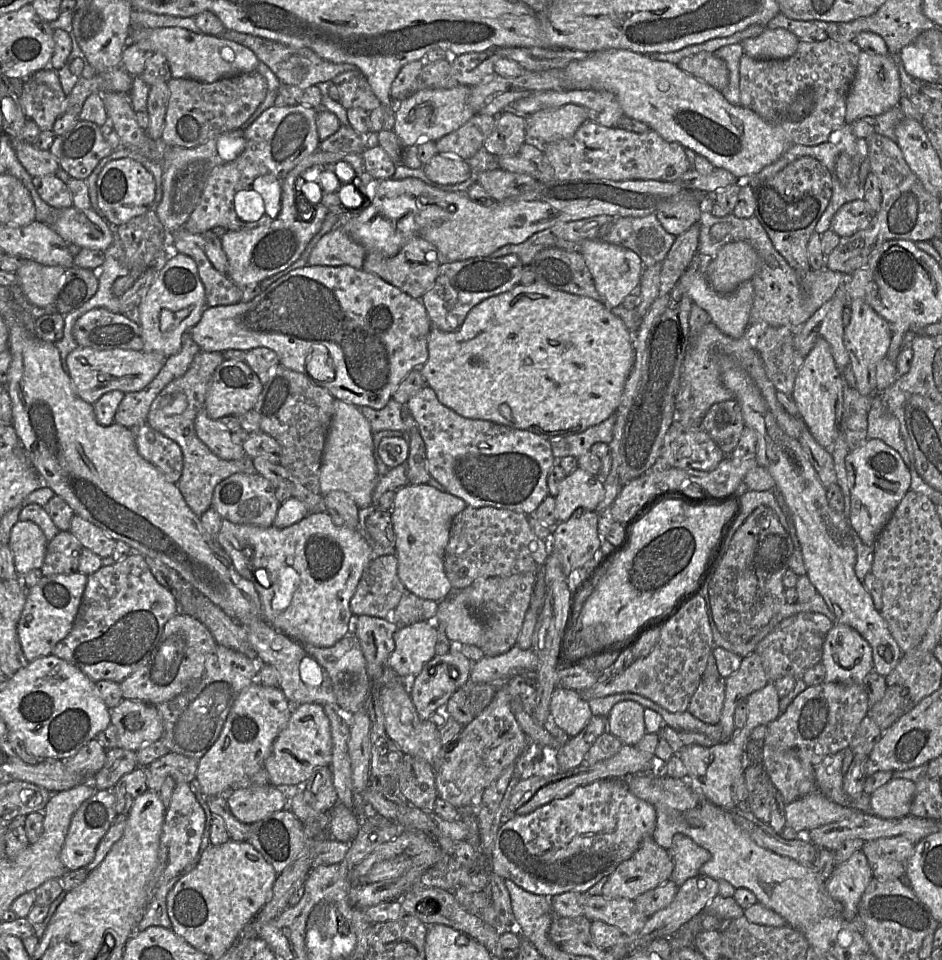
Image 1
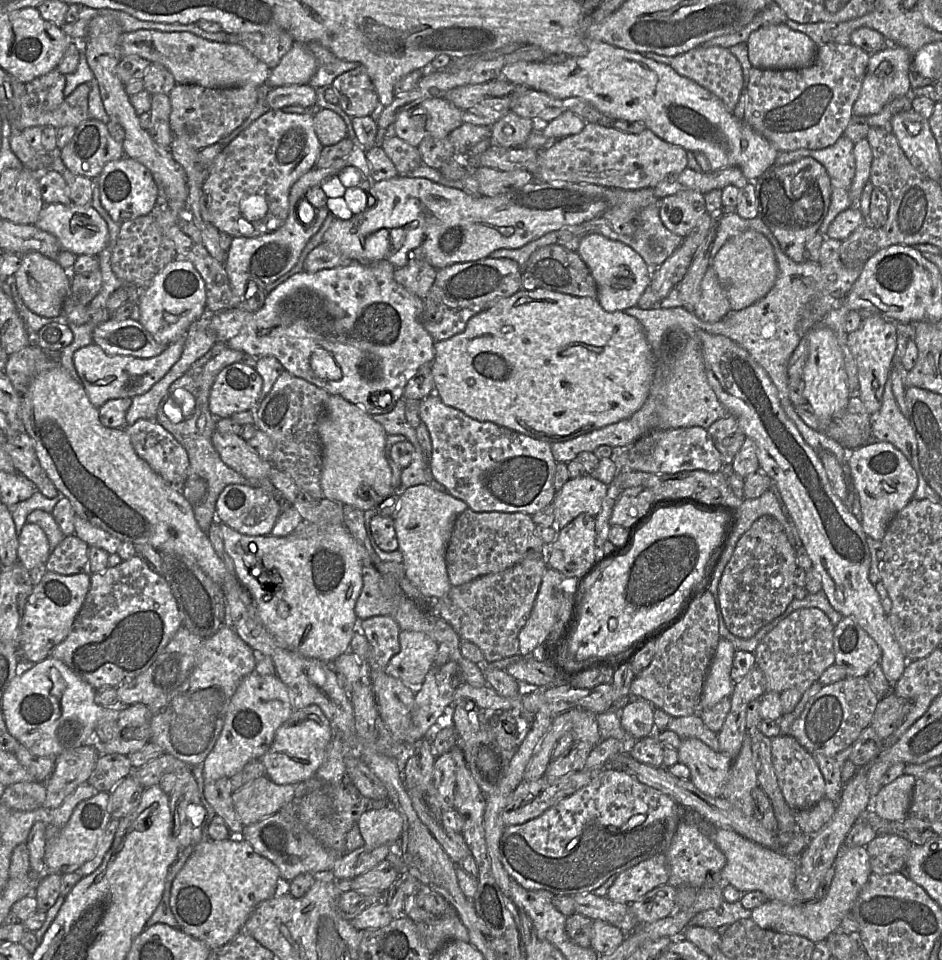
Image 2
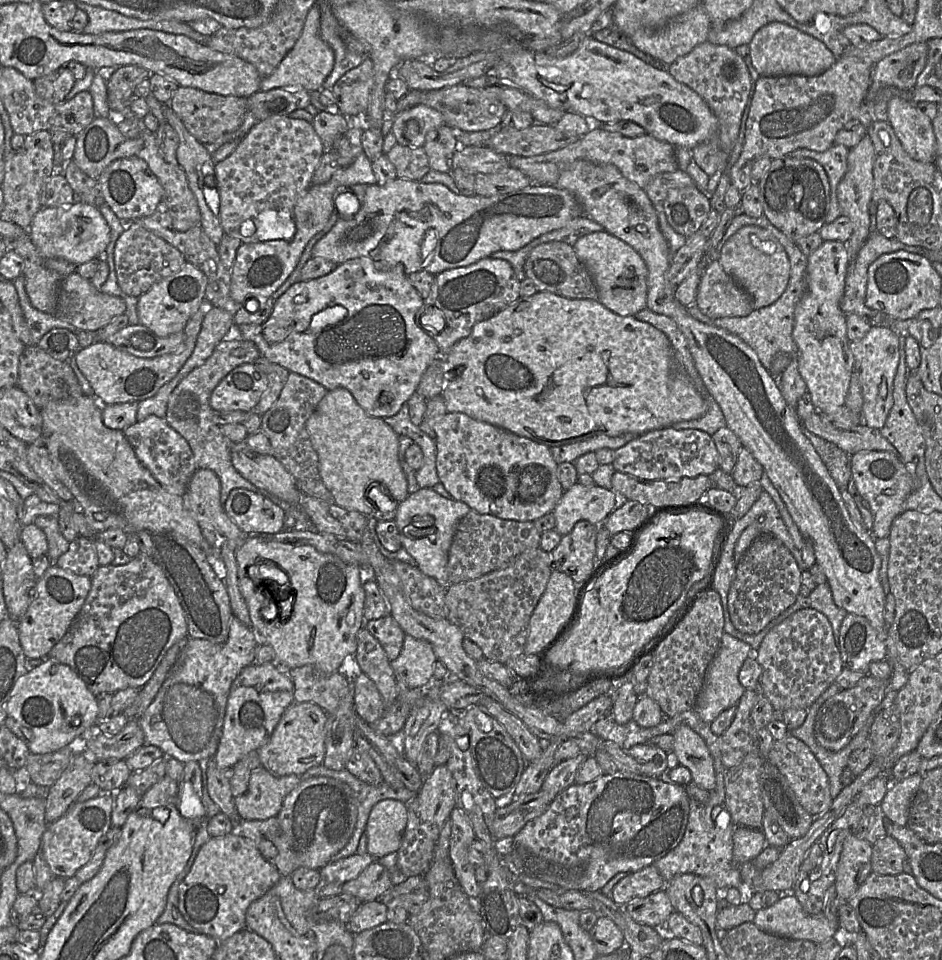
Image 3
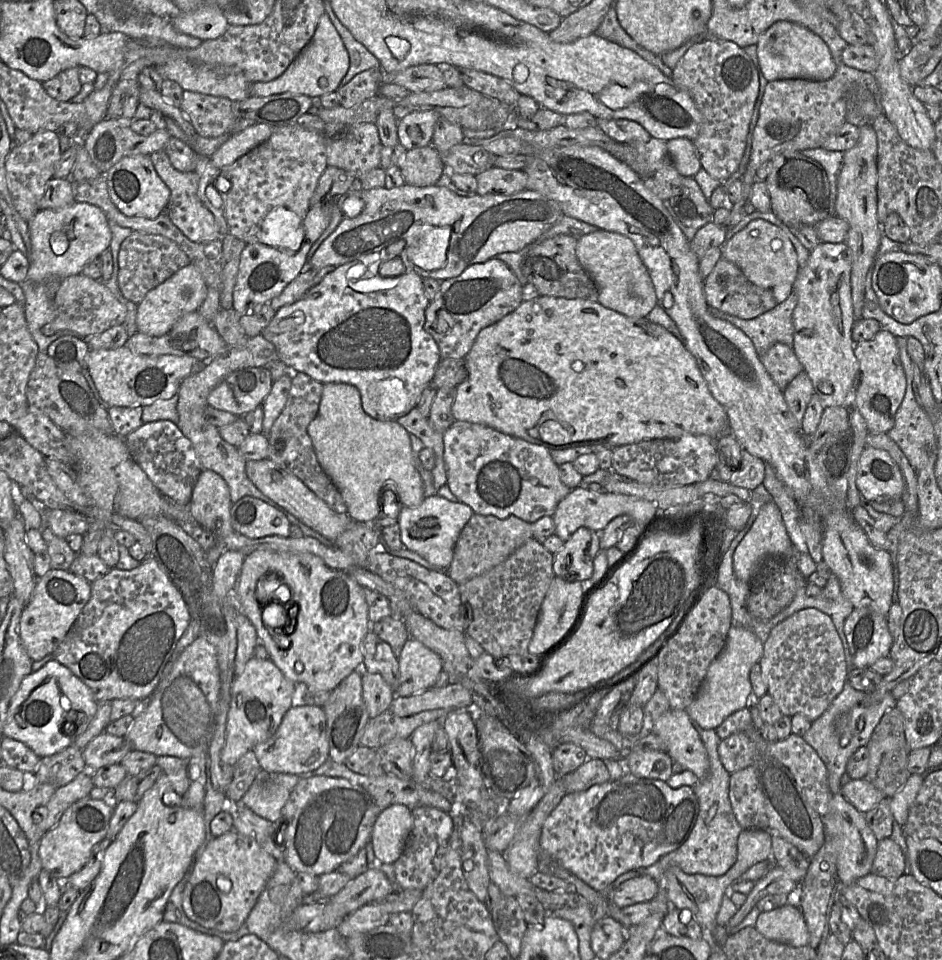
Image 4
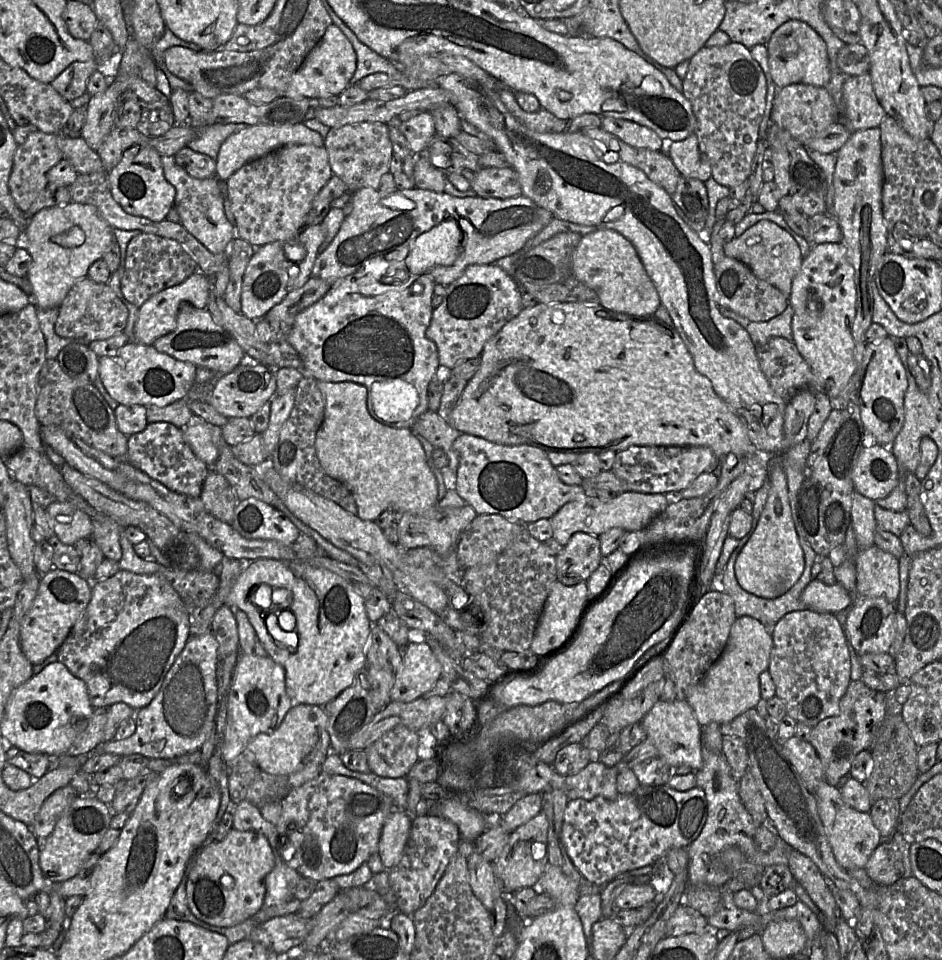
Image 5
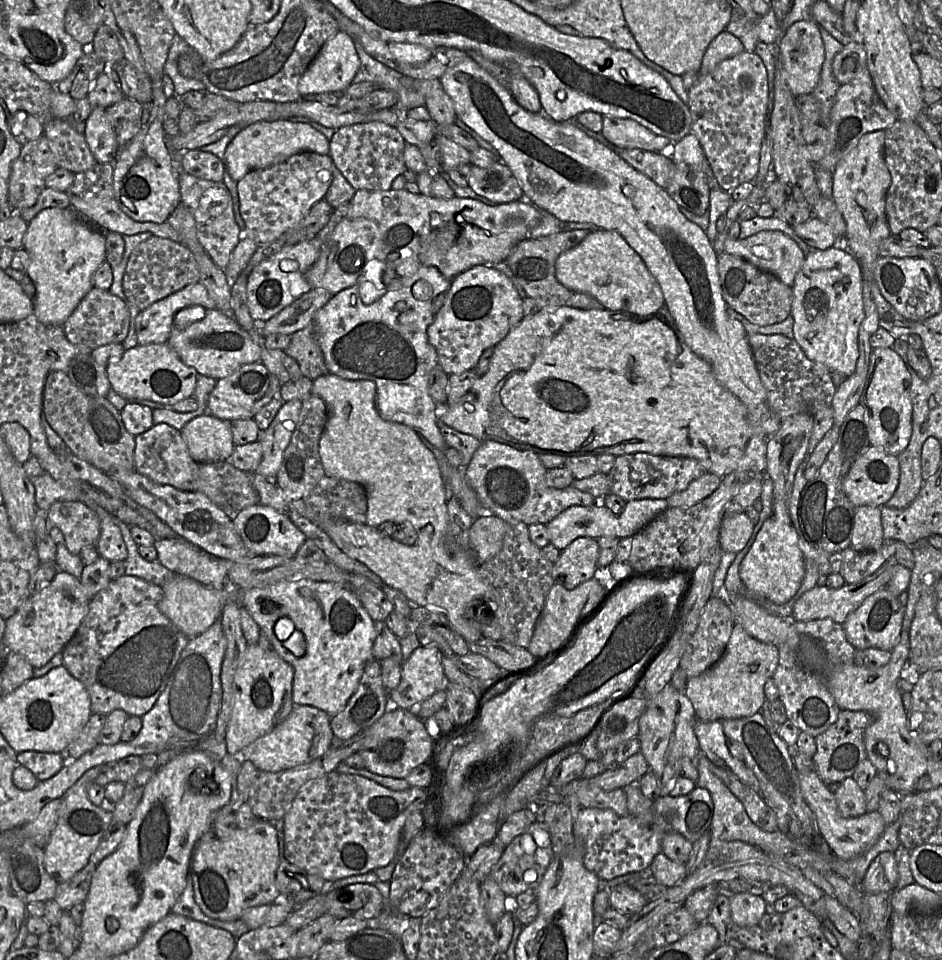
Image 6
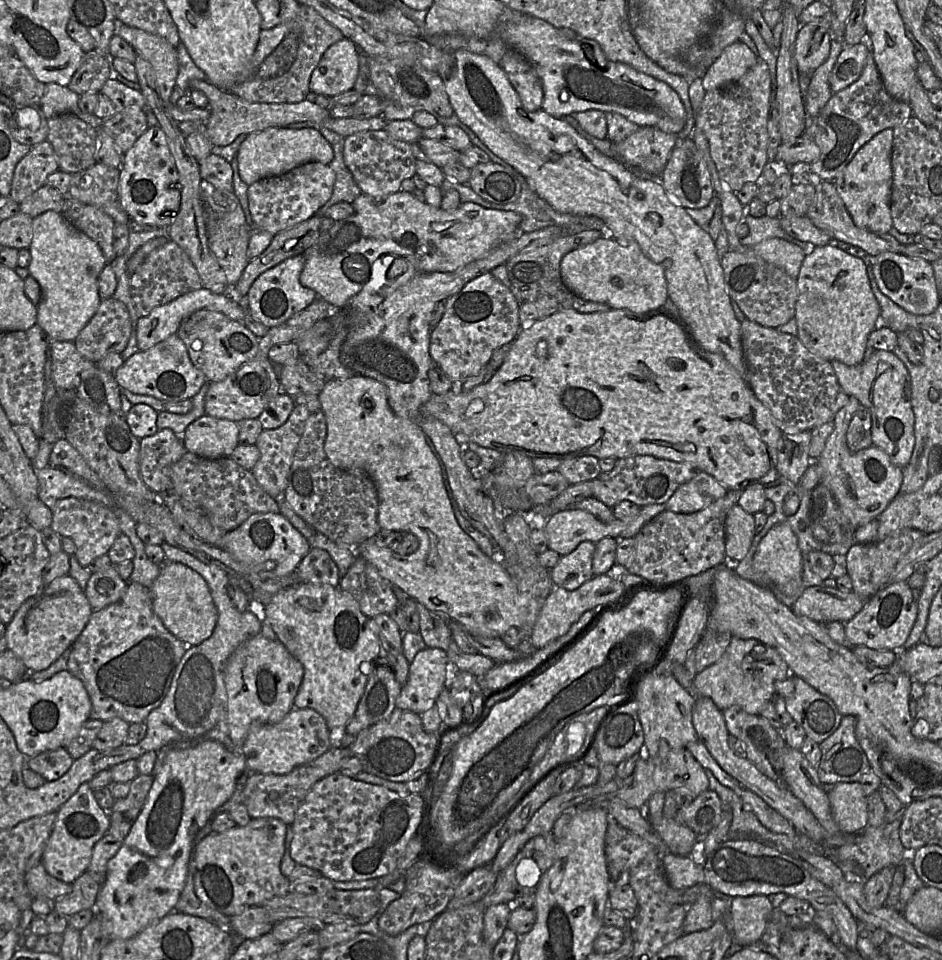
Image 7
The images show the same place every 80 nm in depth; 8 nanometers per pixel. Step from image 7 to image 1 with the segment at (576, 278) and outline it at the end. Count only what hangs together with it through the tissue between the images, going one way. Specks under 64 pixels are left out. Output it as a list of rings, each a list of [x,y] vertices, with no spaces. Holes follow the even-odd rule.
[[[586,240],[580,253],[590,270],[596,290],[601,296],[601,302],[608,308],[620,306],[626,296],[639,288],[644,266],[640,257],[632,250],[598,240]]]

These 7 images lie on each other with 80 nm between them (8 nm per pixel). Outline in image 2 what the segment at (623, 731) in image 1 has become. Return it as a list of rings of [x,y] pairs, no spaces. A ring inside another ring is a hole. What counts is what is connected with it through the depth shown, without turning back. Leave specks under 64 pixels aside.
[[[639,699],[619,709],[622,728],[634,739],[640,740],[654,731],[654,705],[646,699]]]

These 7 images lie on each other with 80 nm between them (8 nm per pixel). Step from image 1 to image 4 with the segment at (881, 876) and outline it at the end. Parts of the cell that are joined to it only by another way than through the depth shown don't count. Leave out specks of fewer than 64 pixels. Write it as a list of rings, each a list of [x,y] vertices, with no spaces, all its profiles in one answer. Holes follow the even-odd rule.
[[[889,837],[878,841],[871,873],[887,879],[897,879],[904,874],[904,855]]]

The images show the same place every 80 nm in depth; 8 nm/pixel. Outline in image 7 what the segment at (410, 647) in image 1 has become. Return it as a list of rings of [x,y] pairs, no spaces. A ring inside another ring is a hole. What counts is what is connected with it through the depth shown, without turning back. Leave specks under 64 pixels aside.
[[[426,647],[409,664],[407,682],[397,697],[396,708],[422,714],[430,709],[447,685],[450,663],[446,652]]]

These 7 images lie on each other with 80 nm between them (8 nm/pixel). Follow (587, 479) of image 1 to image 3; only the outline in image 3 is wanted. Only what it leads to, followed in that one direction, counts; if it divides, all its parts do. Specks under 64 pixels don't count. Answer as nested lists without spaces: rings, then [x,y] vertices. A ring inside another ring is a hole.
[[[576,483],[564,491],[553,510],[554,530],[561,536],[565,536],[573,530],[575,524],[580,520],[586,520],[593,525],[600,526],[611,512],[626,500],[626,498],[620,498],[612,489]]]

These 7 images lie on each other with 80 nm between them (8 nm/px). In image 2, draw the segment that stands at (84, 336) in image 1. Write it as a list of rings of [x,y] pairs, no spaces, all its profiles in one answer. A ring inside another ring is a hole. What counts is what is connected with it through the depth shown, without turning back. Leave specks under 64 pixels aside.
[[[109,318],[97,325],[93,331],[93,343],[110,355],[143,359],[155,357],[166,348],[156,342],[139,321],[130,318],[120,321]]]

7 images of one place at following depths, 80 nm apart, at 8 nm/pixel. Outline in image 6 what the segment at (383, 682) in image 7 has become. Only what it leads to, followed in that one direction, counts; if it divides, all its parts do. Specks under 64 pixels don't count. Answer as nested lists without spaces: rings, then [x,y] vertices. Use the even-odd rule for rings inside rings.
[[[378,660],[370,661],[346,707],[330,717],[334,737],[347,741],[360,734],[390,710],[389,692],[383,686]]]

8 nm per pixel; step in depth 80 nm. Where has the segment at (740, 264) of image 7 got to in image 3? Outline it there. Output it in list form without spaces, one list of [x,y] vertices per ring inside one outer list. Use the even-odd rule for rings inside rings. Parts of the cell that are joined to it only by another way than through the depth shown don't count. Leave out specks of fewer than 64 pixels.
[[[714,259],[704,269],[694,304],[712,319],[743,317],[756,310],[752,297]]]

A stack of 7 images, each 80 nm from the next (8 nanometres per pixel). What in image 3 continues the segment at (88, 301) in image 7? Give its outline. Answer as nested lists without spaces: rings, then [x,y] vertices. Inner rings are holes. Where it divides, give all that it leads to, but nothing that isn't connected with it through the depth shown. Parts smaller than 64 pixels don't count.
[[[77,200],[68,206],[42,207],[32,219],[29,235],[43,259],[62,258],[79,265],[104,253],[110,228],[97,207]]]

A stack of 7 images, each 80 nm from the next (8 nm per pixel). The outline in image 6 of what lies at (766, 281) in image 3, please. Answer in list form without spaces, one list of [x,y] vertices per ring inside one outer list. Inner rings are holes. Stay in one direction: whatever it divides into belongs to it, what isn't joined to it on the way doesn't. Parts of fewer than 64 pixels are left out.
[[[777,230],[760,231],[745,239],[733,239],[727,235],[724,251],[773,274],[790,287],[793,287],[806,257],[793,239]]]

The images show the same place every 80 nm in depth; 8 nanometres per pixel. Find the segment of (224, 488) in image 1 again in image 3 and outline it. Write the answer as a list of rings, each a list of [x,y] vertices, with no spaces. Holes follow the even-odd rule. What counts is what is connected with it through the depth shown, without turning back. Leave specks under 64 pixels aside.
[[[233,489],[223,507],[245,535],[274,535],[284,528],[285,512],[261,493]]]

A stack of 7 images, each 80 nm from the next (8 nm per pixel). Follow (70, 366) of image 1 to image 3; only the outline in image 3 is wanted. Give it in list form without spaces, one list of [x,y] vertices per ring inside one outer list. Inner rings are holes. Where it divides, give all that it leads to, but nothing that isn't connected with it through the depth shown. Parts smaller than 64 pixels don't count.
[[[204,299],[183,329],[182,346],[173,353],[154,358],[140,358],[119,350],[108,342],[95,341],[81,348],[74,356],[78,369],[85,376],[103,406],[120,403],[138,403],[153,397],[158,390],[172,380],[191,356],[205,314],[211,304]]]

